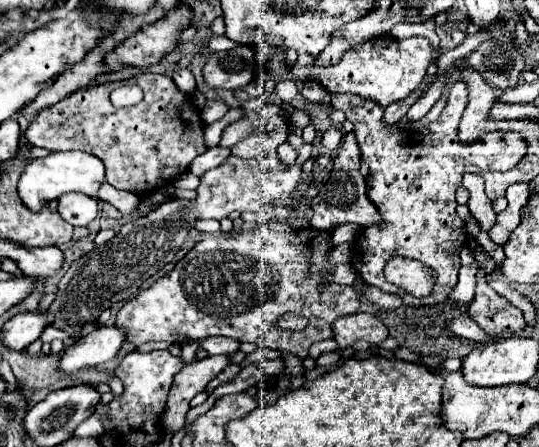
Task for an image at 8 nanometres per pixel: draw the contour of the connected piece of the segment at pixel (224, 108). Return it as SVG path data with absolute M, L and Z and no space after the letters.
M219 99L217 101L207 101L201 109L201 117L209 125L209 123L219 121L227 111L229 111L229 105L225 101L219 101Z

